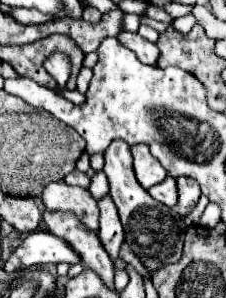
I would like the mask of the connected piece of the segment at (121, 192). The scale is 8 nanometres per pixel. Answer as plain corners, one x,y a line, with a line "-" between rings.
121,139
113,141
107,149
105,149
105,167
103,167
109,185
111,185
111,199
119,209
119,217
125,229
125,241
131,247
131,251
145,263
145,267
153,273
155,269
159,269
161,265
167,263
177,263
181,257
181,249
183,249
183,231
177,231
177,221
181,221
181,217
177,217
177,211
171,207
161,205
159,201
153,201
149,197
149,193
137,183
135,173
133,173
133,165
131,165
131,151
129,145

